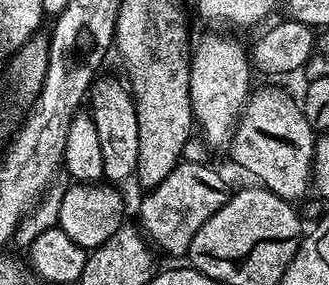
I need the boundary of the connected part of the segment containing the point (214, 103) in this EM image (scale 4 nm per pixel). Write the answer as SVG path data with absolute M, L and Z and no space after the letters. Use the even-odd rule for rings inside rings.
M206 35L202 40L197 40L190 57L190 108L194 110L194 122L197 130L202 130L202 139L210 147L229 148L234 130L238 128L238 118L246 108L246 101L252 94L250 87L252 64L247 48L242 48L238 39L230 35Z

